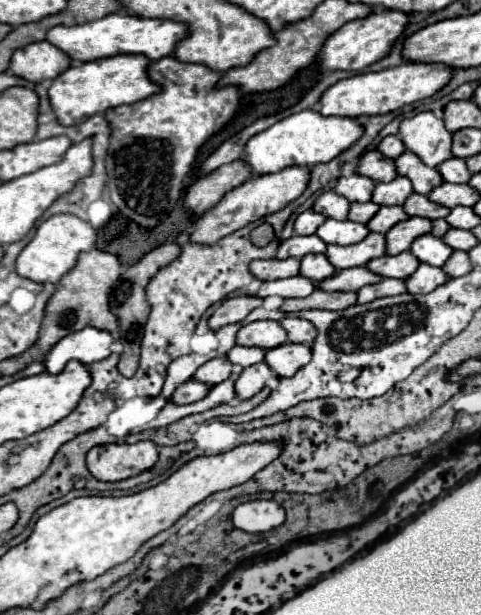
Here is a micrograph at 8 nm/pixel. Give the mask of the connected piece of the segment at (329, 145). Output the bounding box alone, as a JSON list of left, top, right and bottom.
[244,111,362,175]

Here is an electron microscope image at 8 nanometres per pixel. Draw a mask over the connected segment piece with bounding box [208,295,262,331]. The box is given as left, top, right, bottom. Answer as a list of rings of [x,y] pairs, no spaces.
[[[248,295],[226,299],[226,301],[212,313],[212,317],[208,319],[208,327],[210,327],[212,331],[218,331],[218,329],[224,327],[224,325],[240,323],[252,309],[260,307],[260,303],[262,303],[262,299],[258,299],[258,297],[248,297]]]

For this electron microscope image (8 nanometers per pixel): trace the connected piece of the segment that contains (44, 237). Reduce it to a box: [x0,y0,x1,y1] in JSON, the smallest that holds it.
[16,215,96,283]

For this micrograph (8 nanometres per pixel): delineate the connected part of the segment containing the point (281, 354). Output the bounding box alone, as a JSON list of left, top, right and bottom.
[266,343,312,377]

